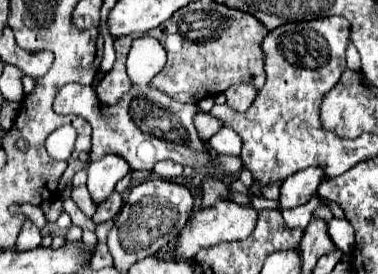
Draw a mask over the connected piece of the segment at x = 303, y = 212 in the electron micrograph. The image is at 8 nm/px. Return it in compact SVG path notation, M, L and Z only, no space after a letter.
M314 194L306 204L298 206L298 208L292 208L292 210L284 210L281 214L284 216L284 222L286 222L288 228L304 230L308 226L308 222L310 222L314 210L320 208L320 206L326 206L326 204L324 204L324 200L318 194Z

